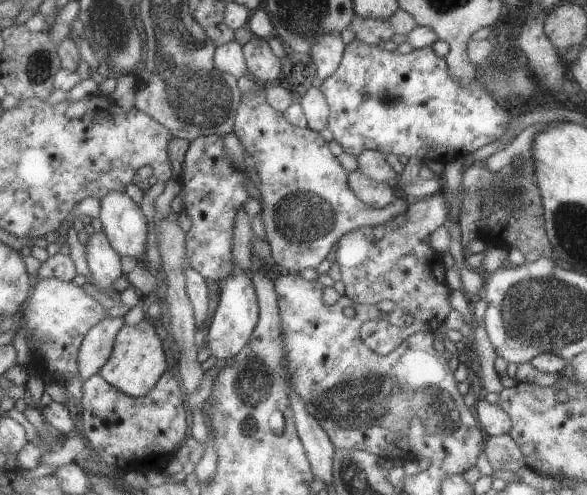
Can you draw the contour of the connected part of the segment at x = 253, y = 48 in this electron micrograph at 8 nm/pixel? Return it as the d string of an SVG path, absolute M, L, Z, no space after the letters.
M253 36L243 47L250 76L259 84L282 76L282 60L272 52L267 39Z

